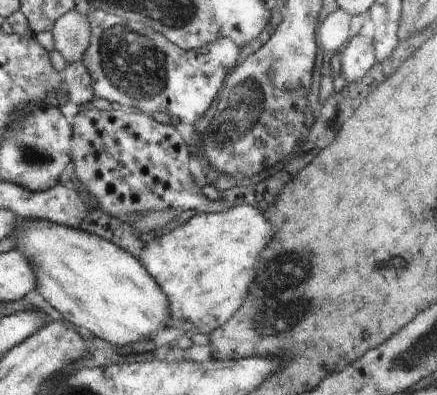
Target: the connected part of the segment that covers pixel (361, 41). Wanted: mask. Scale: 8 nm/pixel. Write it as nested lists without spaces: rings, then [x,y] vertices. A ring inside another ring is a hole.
[[[352,36],[344,51],[342,51],[342,69],[337,79],[348,79],[348,81],[356,81],[362,79],[377,62],[375,58],[375,45],[373,37]]]

